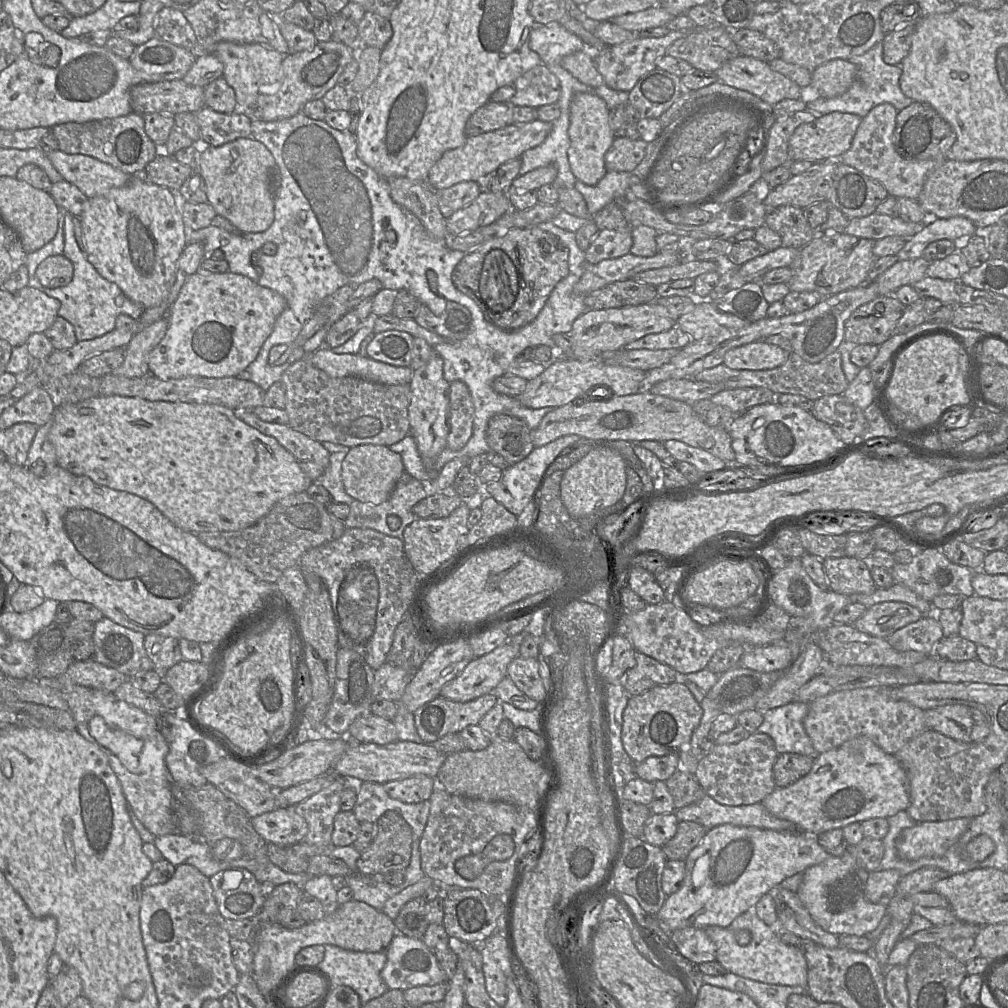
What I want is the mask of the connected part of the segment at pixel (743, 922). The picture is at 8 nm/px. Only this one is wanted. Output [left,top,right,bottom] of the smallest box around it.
[706,909,807,990]

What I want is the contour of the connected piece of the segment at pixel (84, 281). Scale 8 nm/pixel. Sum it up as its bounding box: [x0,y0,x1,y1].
[33,213,145,341]

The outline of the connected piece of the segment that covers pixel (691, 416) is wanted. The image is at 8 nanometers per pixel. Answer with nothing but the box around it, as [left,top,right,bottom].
[531,391,738,467]

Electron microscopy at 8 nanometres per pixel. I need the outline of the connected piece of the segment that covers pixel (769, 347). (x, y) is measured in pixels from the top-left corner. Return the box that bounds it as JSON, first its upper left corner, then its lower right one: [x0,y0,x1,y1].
[722,340,787,370]

